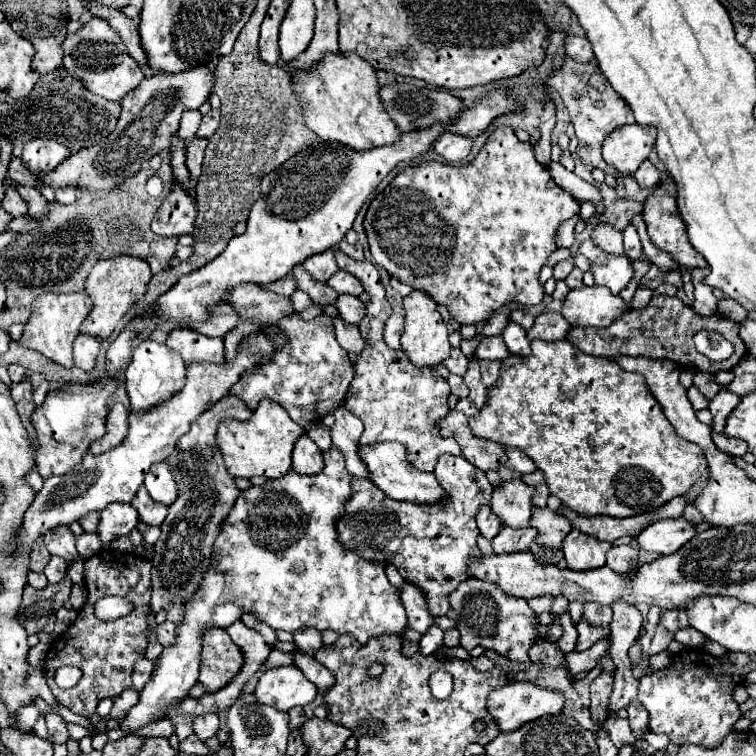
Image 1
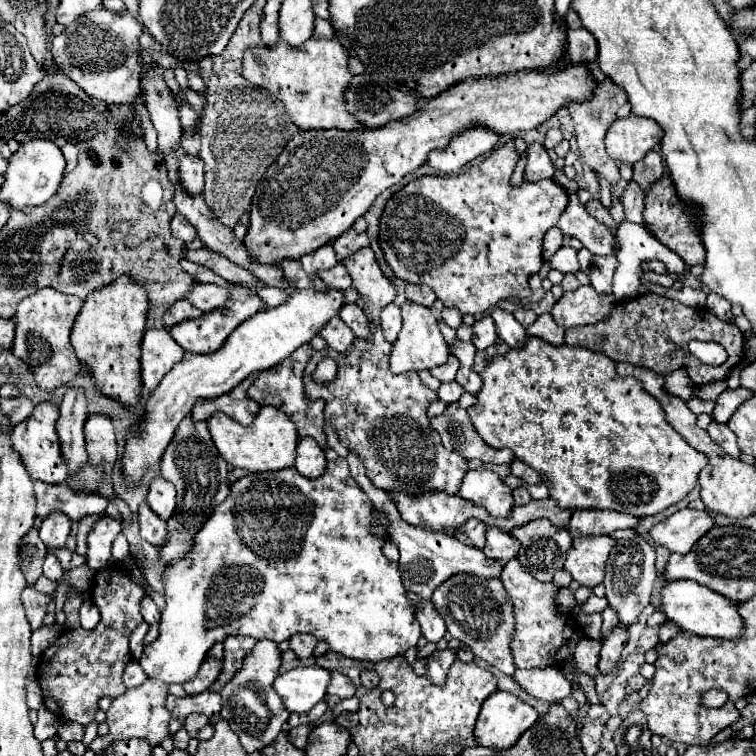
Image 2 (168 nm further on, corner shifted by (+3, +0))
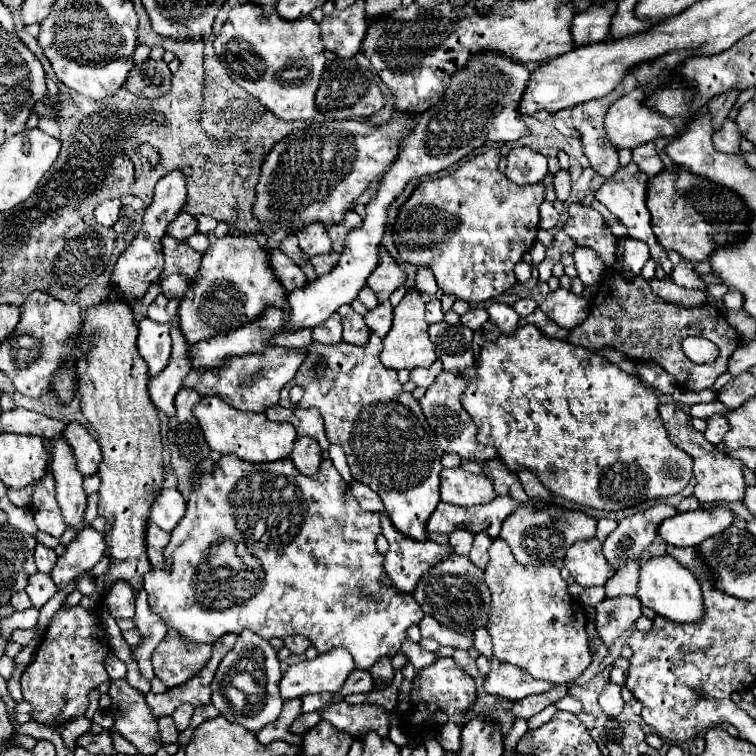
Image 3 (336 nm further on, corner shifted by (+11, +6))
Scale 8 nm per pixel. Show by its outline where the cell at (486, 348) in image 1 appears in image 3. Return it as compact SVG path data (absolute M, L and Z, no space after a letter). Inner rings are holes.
M476 307L476 309L470 309L468 313L464 313L460 317L460 323L464 327L470 327L472 331L476 331L480 325L484 325L488 321L488 311L484 307Z

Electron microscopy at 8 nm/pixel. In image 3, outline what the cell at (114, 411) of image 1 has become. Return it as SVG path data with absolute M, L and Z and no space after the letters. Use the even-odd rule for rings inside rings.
M68 423L64 431L64 439L74 451L76 457L76 467L78 471L86 477L98 471L98 465L102 461L102 451L98 441L78 423Z

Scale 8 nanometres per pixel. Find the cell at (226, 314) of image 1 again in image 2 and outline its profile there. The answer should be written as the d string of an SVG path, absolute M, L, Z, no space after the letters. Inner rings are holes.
M180 299L172 307L168 307L168 311L164 313L164 325L172 327L172 325L188 321L188 319L200 319L202 315L204 315L204 311L192 307L192 303L188 303L186 299Z

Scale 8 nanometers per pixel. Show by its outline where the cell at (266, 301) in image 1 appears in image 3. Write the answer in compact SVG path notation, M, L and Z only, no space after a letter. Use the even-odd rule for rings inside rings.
M168 275L160 283L162 295L166 295L168 299L182 299L186 295L188 285L190 285L190 279L184 275Z

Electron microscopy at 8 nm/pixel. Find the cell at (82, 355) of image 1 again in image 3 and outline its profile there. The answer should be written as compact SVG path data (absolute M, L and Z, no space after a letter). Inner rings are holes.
M60 435L58 439L50 439L52 443L52 473L56 479L56 497L62 509L66 525L74 531L82 531L88 527L84 523L84 511L88 495L84 493L80 473L76 471L76 459L72 455L70 445Z

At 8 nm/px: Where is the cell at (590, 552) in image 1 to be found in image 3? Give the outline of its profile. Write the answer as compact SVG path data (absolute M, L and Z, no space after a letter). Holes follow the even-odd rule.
M598 539L576 541L576 545L572 545L564 557L564 567L582 587L606 585L606 581L614 575Z

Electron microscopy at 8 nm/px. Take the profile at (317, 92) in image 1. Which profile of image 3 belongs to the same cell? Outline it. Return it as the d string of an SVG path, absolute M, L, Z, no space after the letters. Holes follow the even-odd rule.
M252 1L240 3L228 13L222 33L216 35L214 51L230 79L278 119L312 119L318 113L314 93L326 69L326 57L320 27L310 15L300 17L300 21L280 21L276 11L264 15L260 5L252 5Z

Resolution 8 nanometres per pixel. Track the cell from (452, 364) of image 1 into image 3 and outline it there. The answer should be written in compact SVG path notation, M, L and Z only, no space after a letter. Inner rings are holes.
M434 361L430 367L412 369L412 371L410 371L410 381L412 381L416 387L424 387L424 389L428 389L428 387L434 383L434 379L436 379L436 375L438 375L440 371L442 371L440 361Z

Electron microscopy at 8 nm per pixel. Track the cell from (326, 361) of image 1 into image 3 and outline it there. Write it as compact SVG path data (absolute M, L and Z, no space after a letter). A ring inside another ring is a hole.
M274 405L274 407L270 407L266 411L266 415L272 421L292 423L298 437L304 437L304 435L314 437L320 443L322 451L326 451L330 447L330 443L326 439L326 433L324 433L324 423L322 423L322 417L320 417L318 409L284 409L284 407Z

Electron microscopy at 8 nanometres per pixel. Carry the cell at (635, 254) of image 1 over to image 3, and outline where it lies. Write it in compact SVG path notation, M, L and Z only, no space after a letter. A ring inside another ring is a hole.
M630 161L628 165L620 167L610 179L606 179L606 181L596 189L594 195L596 195L596 199L598 199L600 203L604 203L604 205L608 207L608 211L610 211L614 217L618 217L618 221L628 229L630 237L640 239L640 241L644 241L644 243L650 245L650 249L652 249L652 259L662 265L662 269L666 271L666 275L670 275L674 265L668 261L666 251L660 247L660 243L656 241L654 233L652 233L652 227L650 227L650 211L648 211L648 207L646 207L646 191L648 191L648 177L646 177L646 173L642 173L642 171L638 169L638 165L636 165L634 161Z

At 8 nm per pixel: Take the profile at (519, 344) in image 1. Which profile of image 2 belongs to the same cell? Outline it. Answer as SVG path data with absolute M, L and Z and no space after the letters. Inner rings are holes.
M494 309L494 311L492 311L492 319L494 319L494 323L496 323L498 337L500 337L510 349L524 347L524 343L526 343L526 329L514 319L512 313L508 313L508 311L504 311L504 309Z

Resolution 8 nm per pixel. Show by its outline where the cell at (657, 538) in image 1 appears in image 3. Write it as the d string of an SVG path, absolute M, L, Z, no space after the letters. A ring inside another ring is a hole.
M712 505L708 509L696 509L688 513L678 513L666 519L658 535L674 547L694 547L700 541L724 533L734 523L734 513L724 505Z

